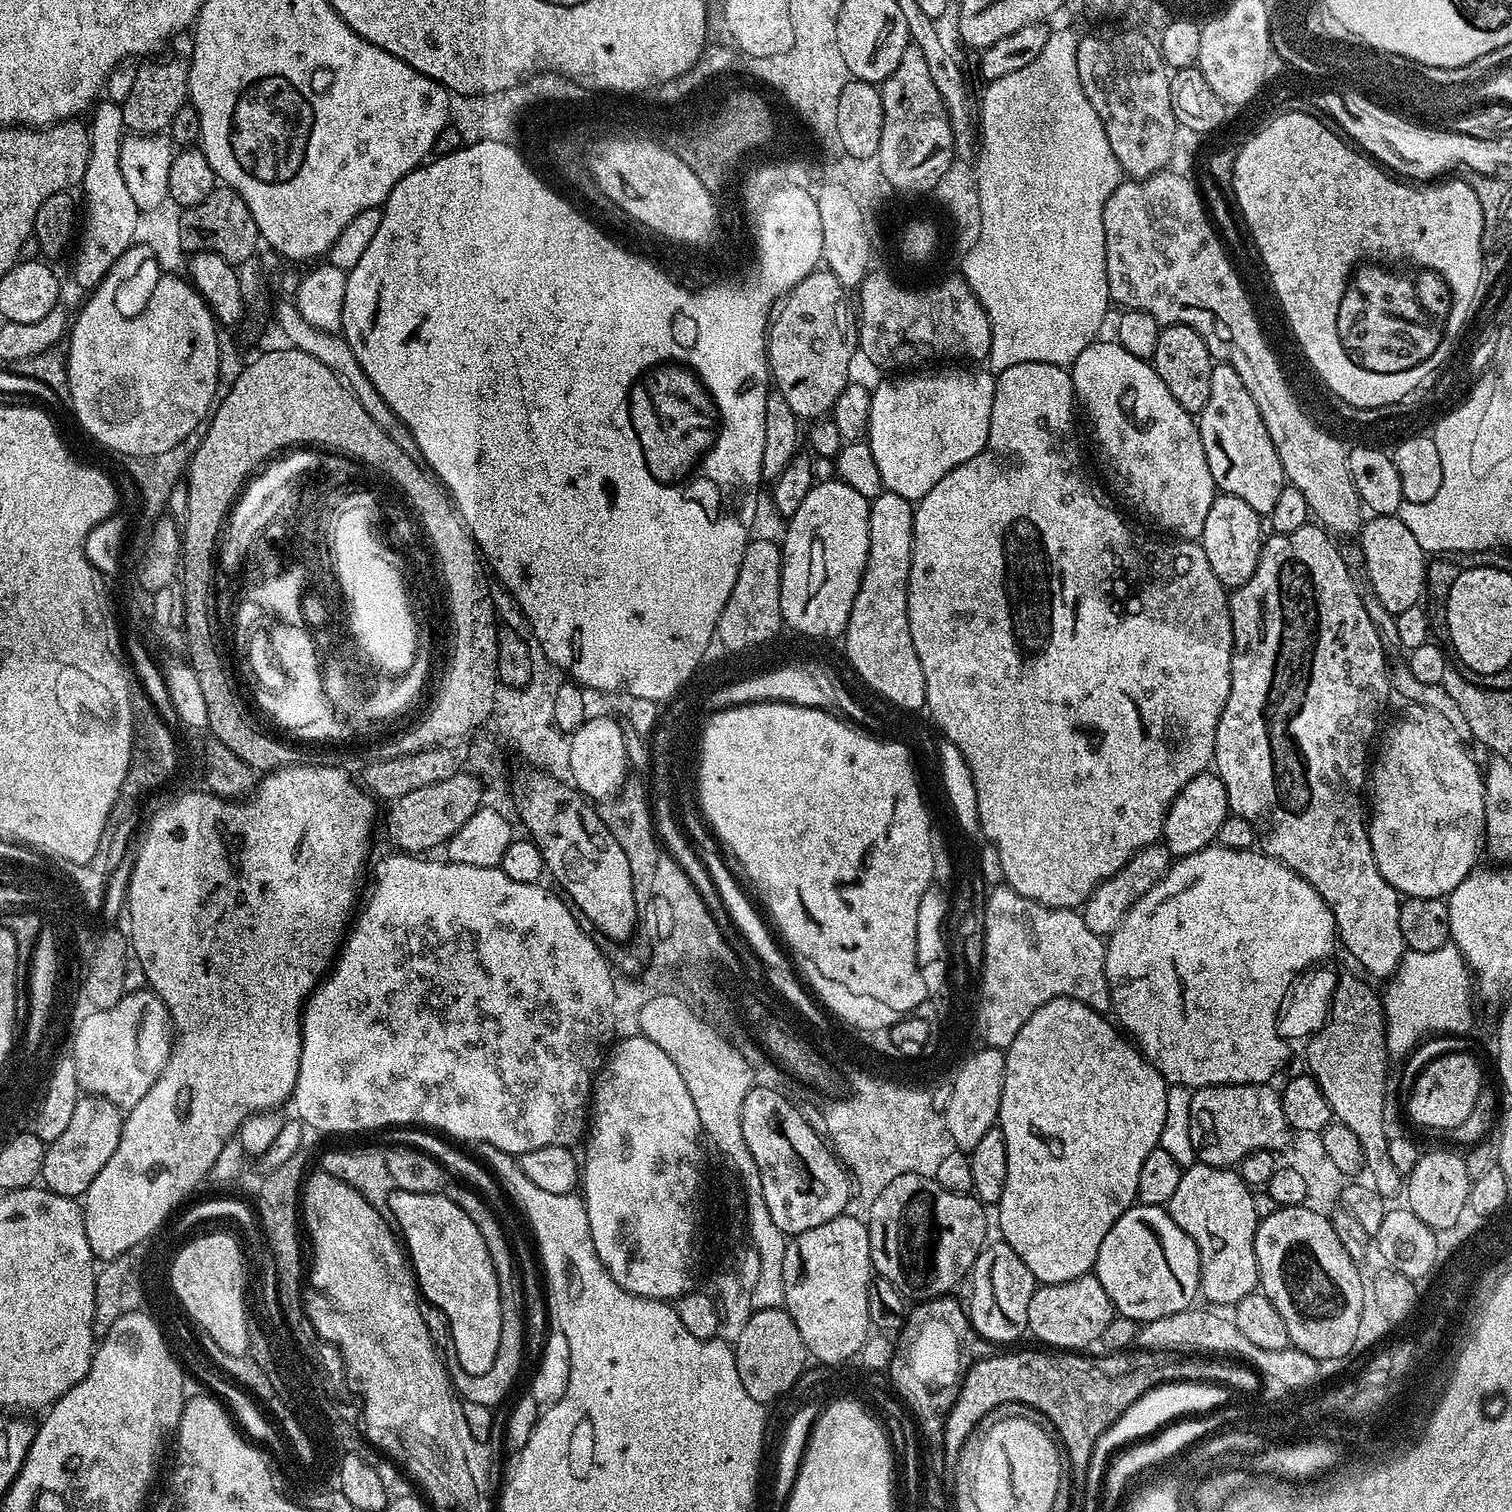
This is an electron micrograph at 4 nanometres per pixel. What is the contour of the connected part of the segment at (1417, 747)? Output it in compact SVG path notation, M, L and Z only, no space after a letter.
M1409 703L1405 708L1408 709L1401 714L1400 721L1389 730L1388 737L1385 738L1384 745L1380 748L1380 753L1377 756L1375 753L1374 763L1370 768L1372 800L1370 796L1370 819L1367 821L1368 837L1370 838L1370 846L1374 854L1374 862L1382 874L1382 878L1386 878L1386 882L1390 882L1390 886L1394 886L1394 890L1399 892L1401 897L1447 898L1454 888L1466 879L1472 870L1481 863L1482 853L1485 851L1484 777L1481 765L1476 764L1472 760L1471 751L1466 747L1466 744L1464 748L1465 741L1456 733L1454 726L1450 726L1450 722L1446 722L1446 718L1442 718L1442 714L1438 714L1438 710L1414 703Z

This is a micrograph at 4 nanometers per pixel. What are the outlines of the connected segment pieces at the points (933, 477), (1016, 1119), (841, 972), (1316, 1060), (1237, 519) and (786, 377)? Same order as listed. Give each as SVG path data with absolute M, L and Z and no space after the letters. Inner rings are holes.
M971 367L961 368L961 372L945 376L888 380L871 389L866 439L887 491L919 502L950 470L970 462L986 446L996 376L988 370L971 372Z
M1054 998L1050 1002L1046 1002L1038 1010L1034 1010L1034 1014L1030 1014L1030 1018L1026 1022L1026 1026L1022 1026L1018 1038L1014 1038L1012 1045L1006 1049L1006 1055L1004 1057L1004 1081L1002 1082L1002 1102L1000 1103L1000 1118L998 1121L1000 1133L1003 1134L1004 1141L1006 1142L1006 1182L1004 1183L1002 1198L998 1205L998 1211L1000 1211L1000 1232L1004 1235L1001 1236L1003 1243L1008 1244L1010 1250L1014 1250L1014 1254L1018 1254L1018 1258L1022 1258L1022 1262L1026 1262L1026 1266L1030 1266L1030 1274L1034 1274L1034 1278L1040 1284L1070 1282L1079 1276L1089 1275L1095 1269L1098 1250L1102 1246L1102 1238L1106 1238L1106 1234L1110 1234L1110 1226L1114 1226L1114 1222L1118 1222L1118 1218L1122 1218L1122 1214L1126 1214L1126 1210L1137 1203L1138 1170L1142 1170L1142 1162L1146 1162L1146 1154L1150 1154L1159 1145L1162 1126L1166 1122L1166 1094L1170 1087L1168 1081L1158 1071L1156 1065L1151 1064L1147 1056L1136 1047L1135 1043L1131 1039L1126 1038L1125 1033L1111 1019L1108 1021L1108 1018L1105 1013L1096 1012L1090 1006L1086 1006L1074 998Z
M738 704L734 708L713 711L711 715L700 736L700 808L704 811L703 819L721 845L736 855L735 863L744 867L743 875L752 879L755 895L764 899L763 907L766 912L768 907L767 915L775 931L782 940L784 935L783 943L789 949L792 947L797 957L810 961L813 968L828 972L828 976L837 980L845 980L849 987L864 988L864 992L874 994L888 1004L912 1004L912 996L920 996L920 984L912 982L912 900L918 900L920 884L928 884L928 850L934 845L934 838L926 796L914 794L912 772L907 769L904 753L895 745L878 746L855 734L850 735L845 726L826 722L824 716L804 716L800 704Z
M1341 975L1336 981L1336 989L1332 995L1332 1007L1328 1010L1328 1021L1316 1031L1316 1035L1307 1041L1308 1068L1313 1080L1318 1082L1326 1102L1330 1102L1333 1117L1339 1123L1348 1124L1354 1134L1358 1134L1358 1142L1362 1142L1364 1168L1376 1193L1385 1198L1401 1195L1402 1177L1399 1170L1392 1165L1390 1159L1390 1132L1384 1129L1384 1095L1388 1092L1388 1063L1390 1057L1384 1041L1384 1005L1379 991L1376 992L1367 984L1363 975Z
M1218 494L1212 500L1210 514L1206 514L1206 526L1202 526L1202 534L1198 543L1206 550L1206 559L1218 574L1218 582L1222 582L1225 588L1231 590L1242 586L1254 574L1260 557L1260 513L1250 510L1242 498Z
M817 270L792 287L771 317L766 337L770 380L775 391L786 398L790 410L794 410L801 421L815 422L827 417L838 402L838 394L842 394L842 390L850 382L848 371L852 368L852 355L857 355L858 352L858 316L854 311L853 301L851 304L848 296L849 289L844 287L834 273Z

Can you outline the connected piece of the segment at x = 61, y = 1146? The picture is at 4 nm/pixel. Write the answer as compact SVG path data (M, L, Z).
M80 1095L66 1130L44 1149L40 1171L43 1187L59 1196L83 1197L90 1182L98 1178L98 1170L102 1170L102 1166L114 1158L114 1150L118 1150L118 1138L122 1138L123 1125L122 1110L114 1106L114 1102L101 1096Z

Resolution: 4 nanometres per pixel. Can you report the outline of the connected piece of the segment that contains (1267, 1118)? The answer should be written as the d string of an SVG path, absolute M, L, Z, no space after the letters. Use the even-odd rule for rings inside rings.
M1271 1083L1214 1084L1193 1091L1190 1102L1190 1142L1194 1145L1199 1163L1216 1168L1233 1167L1259 1149L1280 1152L1291 1143L1292 1129L1286 1122L1279 1091L1272 1087Z

